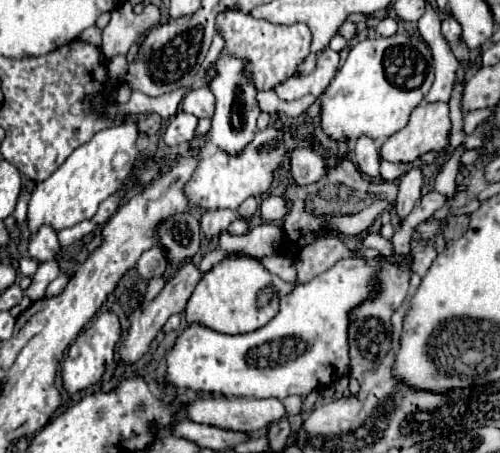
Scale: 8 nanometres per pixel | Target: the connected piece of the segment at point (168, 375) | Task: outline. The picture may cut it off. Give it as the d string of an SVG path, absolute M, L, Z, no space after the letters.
M343 259L329 271L317 275L305 285L297 285L293 293L281 297L281 311L265 327L243 333L243 335L225 335L213 331L205 325L191 323L175 339L173 347L165 357L165 389L185 389L195 393L217 393L227 397L277 397L285 399L289 395L307 397L313 389L331 385L339 377L349 373L349 347L347 347L347 327L349 311L369 299L377 287L375 271L377 259Z

